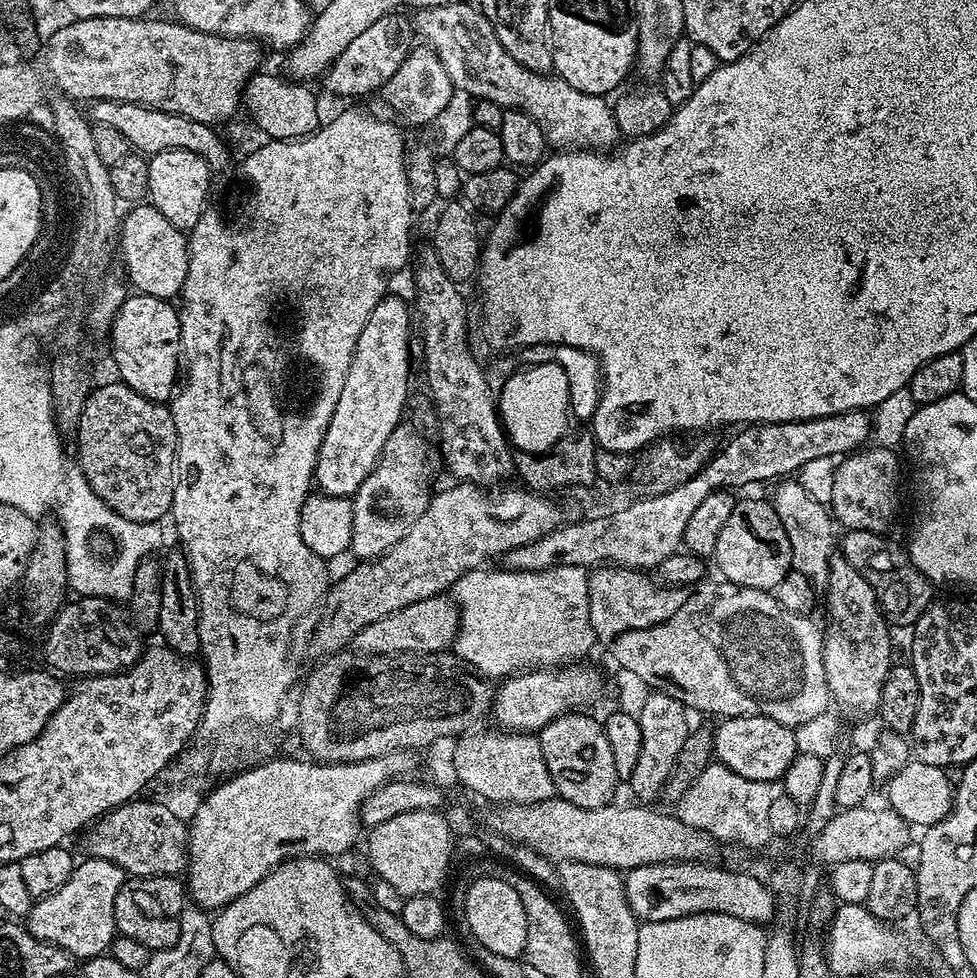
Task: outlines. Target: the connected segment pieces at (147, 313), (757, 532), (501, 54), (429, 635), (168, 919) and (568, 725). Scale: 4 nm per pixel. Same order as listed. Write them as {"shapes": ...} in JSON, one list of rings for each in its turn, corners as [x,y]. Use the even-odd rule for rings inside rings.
{"shapes":[[[[139,294],[129,295],[120,304],[118,314],[112,319],[112,326],[110,329],[110,335],[112,335],[112,360],[116,363],[116,372],[123,383],[129,384],[135,392],[142,394],[146,398],[151,400],[159,400],[161,402],[171,401],[174,395],[174,389],[178,384],[178,376],[176,380],[176,367],[181,367],[182,364],[182,353],[180,350],[180,314],[175,303],[163,300],[162,298],[154,298],[153,296],[141,296]]],[[[737,499],[718,537],[714,560],[727,583],[750,590],[772,592],[786,578],[788,572],[792,571],[790,543],[778,514],[767,499]]],[[[445,2],[433,8],[421,8],[415,16],[414,28],[419,39],[421,36],[424,39],[421,41],[438,54],[438,58],[446,66],[446,74],[450,74],[450,82],[457,93],[465,92],[468,96],[474,96],[477,101],[489,100],[498,103],[504,110],[520,109],[532,116],[544,131],[547,143],[552,146],[599,146],[601,149],[608,150],[613,147],[611,144],[616,139],[621,139],[613,105],[605,97],[582,94],[582,90],[574,90],[574,86],[570,86],[564,80],[530,70],[516,62],[514,58],[510,58],[502,42],[498,42],[498,34],[494,34],[494,26],[490,26],[490,22],[479,7],[472,5],[471,8],[468,4]]],[[[447,595],[426,598],[422,602],[414,602],[394,614],[386,614],[386,618],[378,618],[378,622],[370,622],[366,630],[358,630],[352,639],[351,647],[365,656],[399,656],[401,654],[419,654],[421,652],[446,652],[455,645],[456,635],[460,633],[460,609],[455,599]]],[[[146,876],[125,879],[114,900],[116,931],[126,938],[142,942],[142,946],[159,950],[174,946],[182,926],[182,910],[186,907],[186,888],[175,876]]],[[[583,711],[567,712],[565,716],[554,718],[545,728],[541,728],[538,735],[542,746],[542,758],[546,758],[546,770],[550,770],[550,778],[556,787],[556,796],[570,802],[574,806],[583,808],[605,808],[613,803],[612,795],[616,792],[618,777],[614,770],[614,758],[610,751],[610,741],[606,739],[606,730],[599,719],[584,716]]]]}

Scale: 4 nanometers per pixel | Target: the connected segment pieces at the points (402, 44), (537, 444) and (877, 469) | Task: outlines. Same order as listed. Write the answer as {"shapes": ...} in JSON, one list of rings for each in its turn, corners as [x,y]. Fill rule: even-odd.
{"shapes":[[[[393,14],[378,18],[374,26],[362,30],[362,34],[358,34],[358,38],[354,38],[354,42],[350,42],[350,46],[346,46],[342,54],[338,54],[322,80],[334,95],[368,96],[371,92],[373,95],[379,93],[384,84],[394,78],[394,74],[398,74],[398,66],[402,66],[402,62],[414,48],[413,29],[409,21],[407,24],[400,16],[403,15]]],[[[553,362],[515,369],[499,389],[498,411],[505,433],[517,451],[532,455],[549,453],[565,434],[570,421],[571,396],[566,372]]],[[[871,447],[847,455],[832,476],[831,515],[848,530],[887,533],[896,516],[896,487],[900,484],[900,464],[891,448]]]]}

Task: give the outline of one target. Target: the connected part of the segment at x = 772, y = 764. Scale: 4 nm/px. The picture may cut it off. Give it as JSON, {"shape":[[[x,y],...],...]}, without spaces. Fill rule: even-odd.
{"shape":[[[730,716],[721,719],[717,724],[720,725],[715,725],[714,728],[715,759],[734,770],[734,774],[742,774],[742,778],[779,781],[798,754],[797,733],[782,722],[774,722],[774,718]]]}

